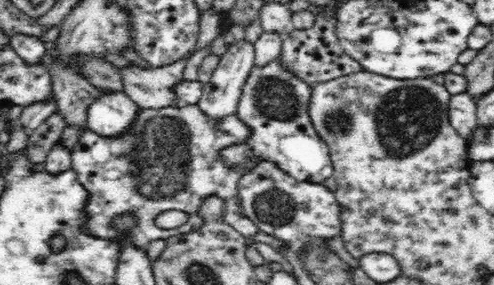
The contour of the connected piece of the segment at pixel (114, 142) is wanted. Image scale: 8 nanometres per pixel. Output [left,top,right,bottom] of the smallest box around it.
[71,105,259,249]

